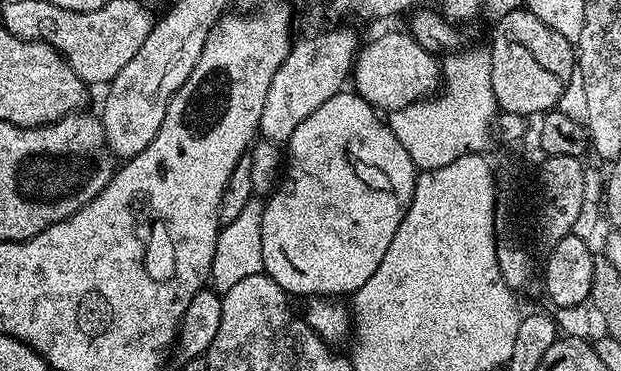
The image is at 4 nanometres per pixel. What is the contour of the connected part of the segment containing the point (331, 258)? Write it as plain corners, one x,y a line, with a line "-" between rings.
344,91
333,95
326,103
321,103
309,119
303,120
297,131
293,131
291,138
285,142
285,172
278,182
277,188
266,198
263,206
263,218
261,219
261,255
263,256
263,272
273,278
288,295
303,297
302,299
343,299
348,295
354,295
373,276
373,271
385,259
385,251
389,251
389,243
393,243
393,235
397,235
397,229
408,211
415,190
417,170
405,147
393,135
390,124
370,105
361,99
354,91

